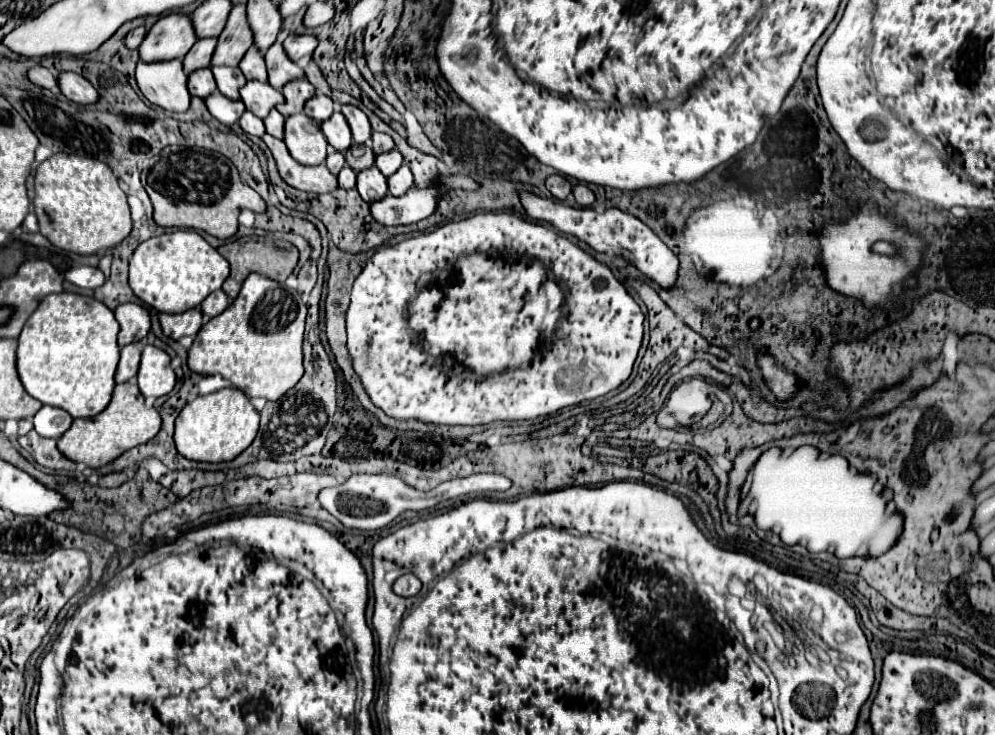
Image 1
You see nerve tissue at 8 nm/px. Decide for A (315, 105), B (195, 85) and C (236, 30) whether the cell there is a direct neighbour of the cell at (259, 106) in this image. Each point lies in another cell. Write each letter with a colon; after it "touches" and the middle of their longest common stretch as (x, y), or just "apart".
A: apart
B: apart
C: apart

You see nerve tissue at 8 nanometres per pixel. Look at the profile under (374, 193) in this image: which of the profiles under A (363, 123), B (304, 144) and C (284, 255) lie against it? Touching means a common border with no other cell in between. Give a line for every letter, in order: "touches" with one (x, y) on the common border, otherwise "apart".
A: apart
B: apart
C: apart

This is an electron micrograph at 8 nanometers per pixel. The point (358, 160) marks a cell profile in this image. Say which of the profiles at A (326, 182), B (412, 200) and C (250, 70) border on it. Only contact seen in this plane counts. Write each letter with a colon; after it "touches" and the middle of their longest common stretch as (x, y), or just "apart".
A: apart
B: apart
C: apart

